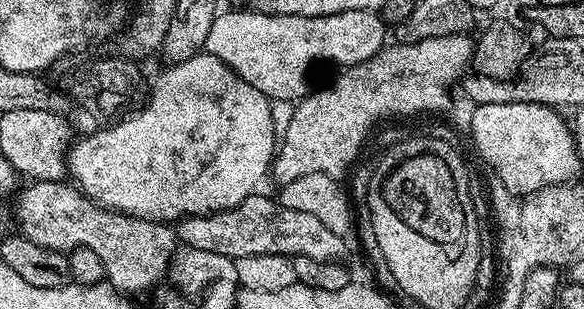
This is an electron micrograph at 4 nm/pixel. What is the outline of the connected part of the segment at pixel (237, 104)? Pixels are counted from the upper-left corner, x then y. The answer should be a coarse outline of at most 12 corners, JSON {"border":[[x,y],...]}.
{"border":[[205,51],[69,148],[105,209],[233,209],[278,148],[273,102]]}

